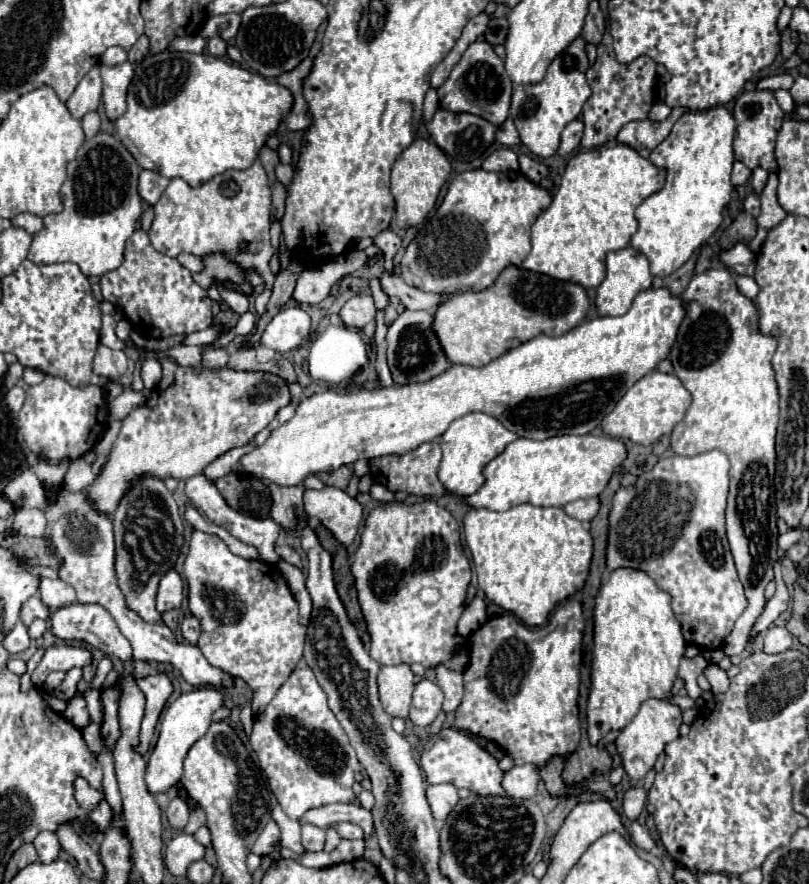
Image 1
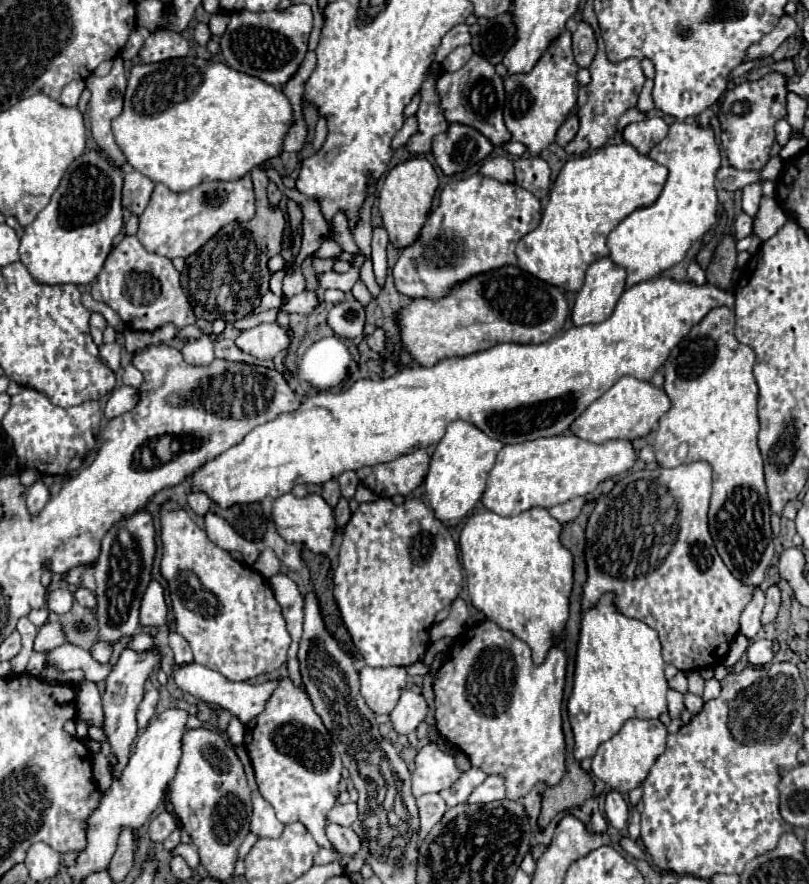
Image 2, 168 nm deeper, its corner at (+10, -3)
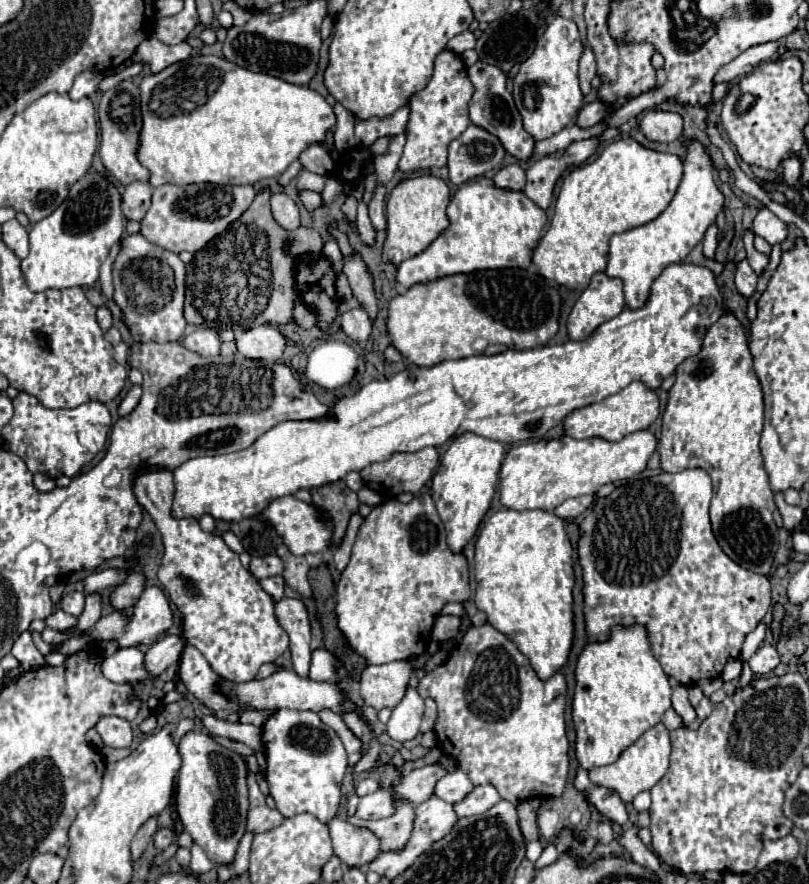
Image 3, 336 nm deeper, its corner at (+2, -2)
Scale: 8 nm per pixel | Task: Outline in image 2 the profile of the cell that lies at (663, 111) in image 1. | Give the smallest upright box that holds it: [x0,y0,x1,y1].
[619,109,647,131]

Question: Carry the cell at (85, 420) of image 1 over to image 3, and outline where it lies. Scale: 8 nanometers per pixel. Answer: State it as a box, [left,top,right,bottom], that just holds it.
[1,392,111,478]

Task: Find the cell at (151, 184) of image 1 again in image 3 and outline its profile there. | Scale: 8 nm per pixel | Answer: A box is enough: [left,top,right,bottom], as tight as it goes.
[121,182,153,220]

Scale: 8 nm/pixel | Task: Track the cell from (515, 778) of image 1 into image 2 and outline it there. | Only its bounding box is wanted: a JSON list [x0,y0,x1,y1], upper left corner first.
[469,775,505,803]

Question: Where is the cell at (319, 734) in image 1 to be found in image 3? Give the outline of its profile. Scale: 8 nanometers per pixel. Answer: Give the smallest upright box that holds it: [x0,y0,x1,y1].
[263,708,347,824]

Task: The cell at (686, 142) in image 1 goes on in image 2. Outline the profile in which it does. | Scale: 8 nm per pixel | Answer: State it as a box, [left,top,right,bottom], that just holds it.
[607,121,721,287]

